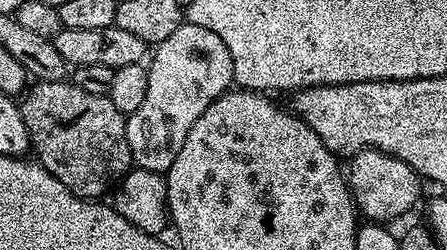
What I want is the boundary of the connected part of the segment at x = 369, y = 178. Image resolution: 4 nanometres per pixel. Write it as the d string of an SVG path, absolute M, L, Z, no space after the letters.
M359 150L350 155L351 171L346 171L345 177L351 188L351 200L355 209L363 214L368 223L391 224L394 218L407 214L415 206L419 198L421 179L405 160L397 160L397 156L386 154L380 150Z

